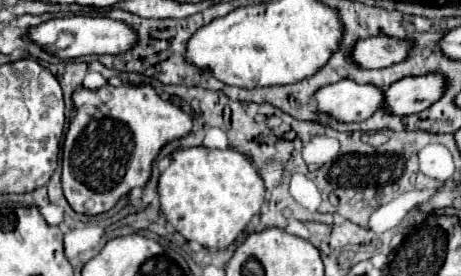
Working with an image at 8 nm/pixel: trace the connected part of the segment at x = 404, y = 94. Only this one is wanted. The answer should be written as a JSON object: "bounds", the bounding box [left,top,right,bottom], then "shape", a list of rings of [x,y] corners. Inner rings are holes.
{"bounds":[385,74,445,116],"shape":[[[427,74],[417,78],[403,78],[389,86],[385,94],[385,110],[397,116],[417,114],[437,102],[445,92],[445,78],[441,74]]]}

